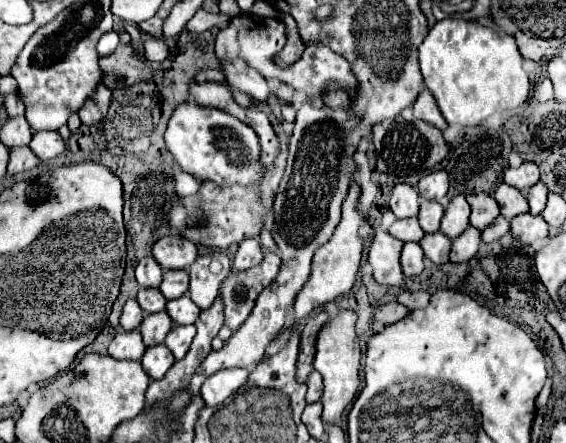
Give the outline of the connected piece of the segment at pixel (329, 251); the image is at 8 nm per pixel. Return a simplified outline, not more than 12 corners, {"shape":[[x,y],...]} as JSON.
{"shape":[[353,183],[333,237],[315,251],[295,323],[351,291],[361,251]]}

